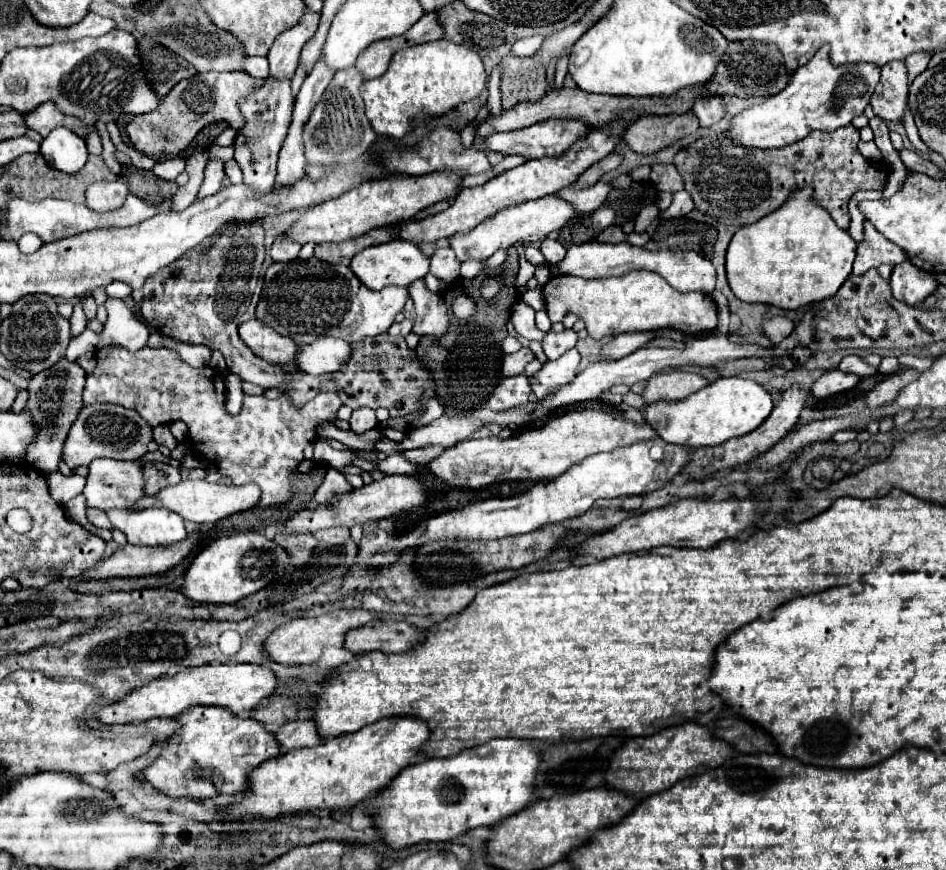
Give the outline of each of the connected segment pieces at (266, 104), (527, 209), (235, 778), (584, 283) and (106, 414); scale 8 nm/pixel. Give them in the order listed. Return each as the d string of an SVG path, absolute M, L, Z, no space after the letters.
M267 78L263 88L251 94L241 104L245 126L237 132L235 138L235 160L243 170L243 182L257 194L269 194L273 188L277 154L291 124L291 110L293 110L291 80L275 80L275 78Z
M557 196L537 198L537 200L531 200L531 202L525 202L525 204L519 204L515 208L507 208L507 210L499 212L497 216L481 222L477 228L473 228L467 234L451 236L449 238L449 246L455 252L455 258L459 262L465 262L465 260L485 260L495 250L509 248L515 242L533 244L537 240L543 240L549 232L561 230L563 224L567 224L575 214L577 214L577 210L573 206L569 206L569 202L559 200Z
M191 706L189 710L183 710L175 720L181 724L181 728L165 740L161 754L153 760L151 766L135 772L135 778L149 784L151 788L159 790L165 796L171 798L213 798L219 794L237 794L247 788L247 774L267 762L269 758L279 756L279 744L271 740L271 732L265 730L265 726L251 718L237 718L229 710L215 708L215 706Z
M631 270L617 278L583 280L577 276L553 276L543 286L545 310L551 322L561 322L565 314L575 314L585 322L593 340L617 336L623 332L645 332L671 328L687 336L717 328L717 304L703 292L677 292L657 272Z
M91 404L81 408L75 424L71 426L63 448L63 460L69 468L87 466L95 458L137 460L147 454L147 444L151 440L153 440L153 428L135 410L111 404Z

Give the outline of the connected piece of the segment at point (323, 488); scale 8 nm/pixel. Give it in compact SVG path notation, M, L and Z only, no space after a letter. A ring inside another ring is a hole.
M329 468L325 478L323 478L323 484L317 488L315 492L315 502L317 504L327 504L333 496L337 494L345 494L345 492L351 492L351 484L345 480L345 476L341 476L337 470Z

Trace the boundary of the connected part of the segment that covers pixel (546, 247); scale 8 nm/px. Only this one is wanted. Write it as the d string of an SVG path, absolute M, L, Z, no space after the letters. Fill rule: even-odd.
M545 238L545 240L541 242L541 252L543 252L543 256L545 256L545 260L547 260L549 264L557 264L557 262L565 256L567 250L565 250L557 240Z

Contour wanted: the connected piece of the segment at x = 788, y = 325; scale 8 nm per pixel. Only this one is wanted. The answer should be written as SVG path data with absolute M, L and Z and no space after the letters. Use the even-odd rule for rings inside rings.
M773 316L773 318L769 318L769 320L765 320L765 334L771 338L771 342L773 344L779 344L783 338L787 338L791 332L793 332L793 328L795 328L795 324L789 320L789 318L785 318L785 316Z

